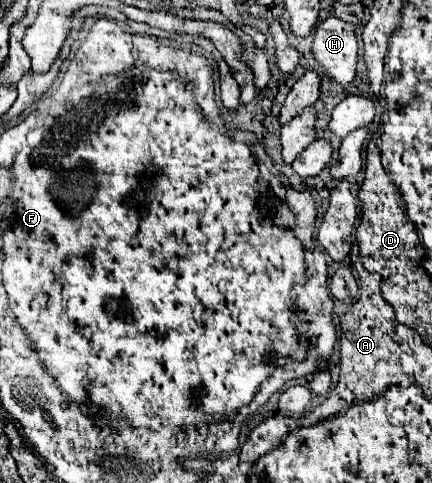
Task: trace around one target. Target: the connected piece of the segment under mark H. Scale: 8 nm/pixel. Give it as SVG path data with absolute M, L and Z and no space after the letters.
M326 18L316 26L314 32L314 44L312 52L316 60L322 64L324 74L336 80L338 84L348 84L356 76L356 62L358 62L358 42L354 34L354 26L350 22L344 22L340 18Z

